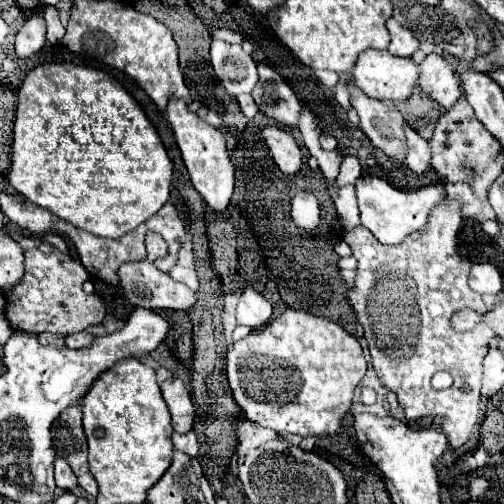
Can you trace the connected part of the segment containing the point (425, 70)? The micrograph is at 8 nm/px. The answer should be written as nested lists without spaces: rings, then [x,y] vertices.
[[[428,54],[418,68],[420,88],[440,106],[450,108],[462,96],[460,80],[456,78],[452,64],[440,54]]]

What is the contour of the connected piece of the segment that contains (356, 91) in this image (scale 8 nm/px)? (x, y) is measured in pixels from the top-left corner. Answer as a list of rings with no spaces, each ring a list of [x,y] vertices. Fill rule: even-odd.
[[[352,80],[346,82],[350,90],[350,104],[360,116],[360,126],[364,134],[378,146],[384,154],[404,160],[406,156],[406,140],[402,132],[404,118],[398,110],[386,106],[382,100],[366,96]]]

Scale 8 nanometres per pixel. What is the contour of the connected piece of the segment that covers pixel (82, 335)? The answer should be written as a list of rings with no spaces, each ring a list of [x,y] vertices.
[[[76,332],[76,334],[66,336],[66,346],[68,348],[86,348],[92,342],[94,342],[94,334],[90,334],[90,332]]]

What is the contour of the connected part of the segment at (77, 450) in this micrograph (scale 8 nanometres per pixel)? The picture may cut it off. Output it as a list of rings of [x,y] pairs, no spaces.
[[[74,404],[62,410],[60,418],[56,418],[52,426],[52,446],[58,456],[68,460],[72,466],[78,484],[92,496],[96,496],[98,486],[86,462],[86,436],[82,430],[82,406]]]

